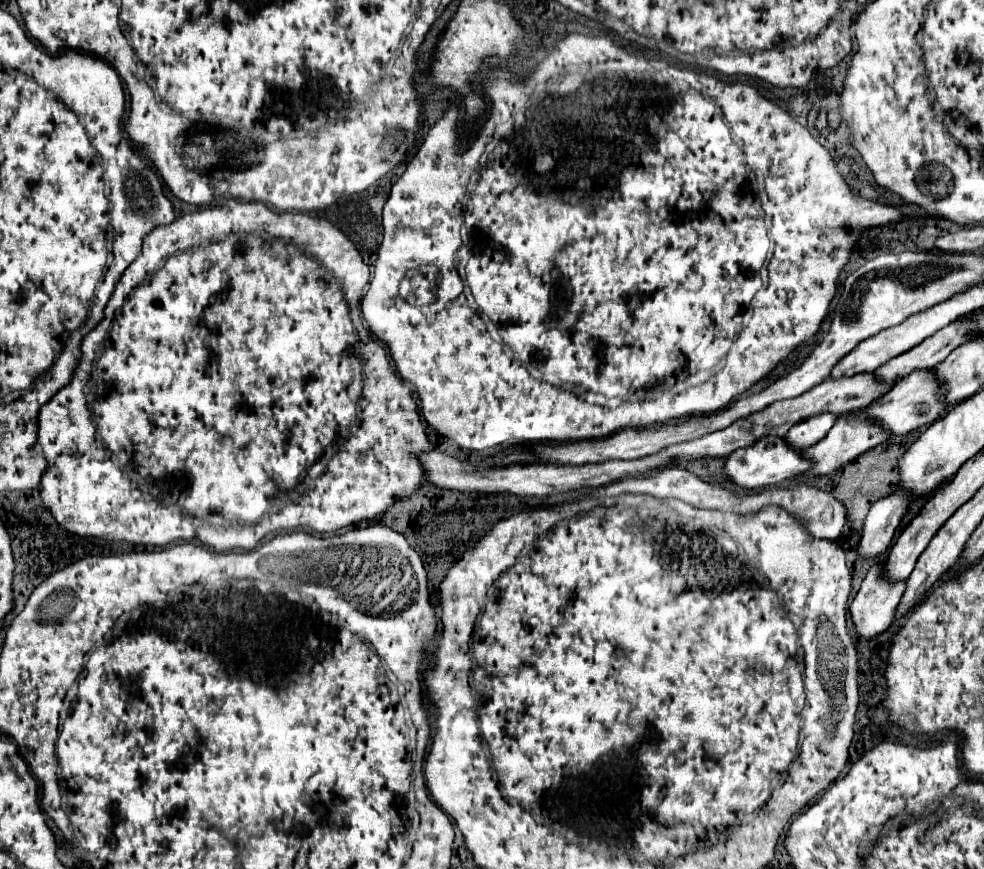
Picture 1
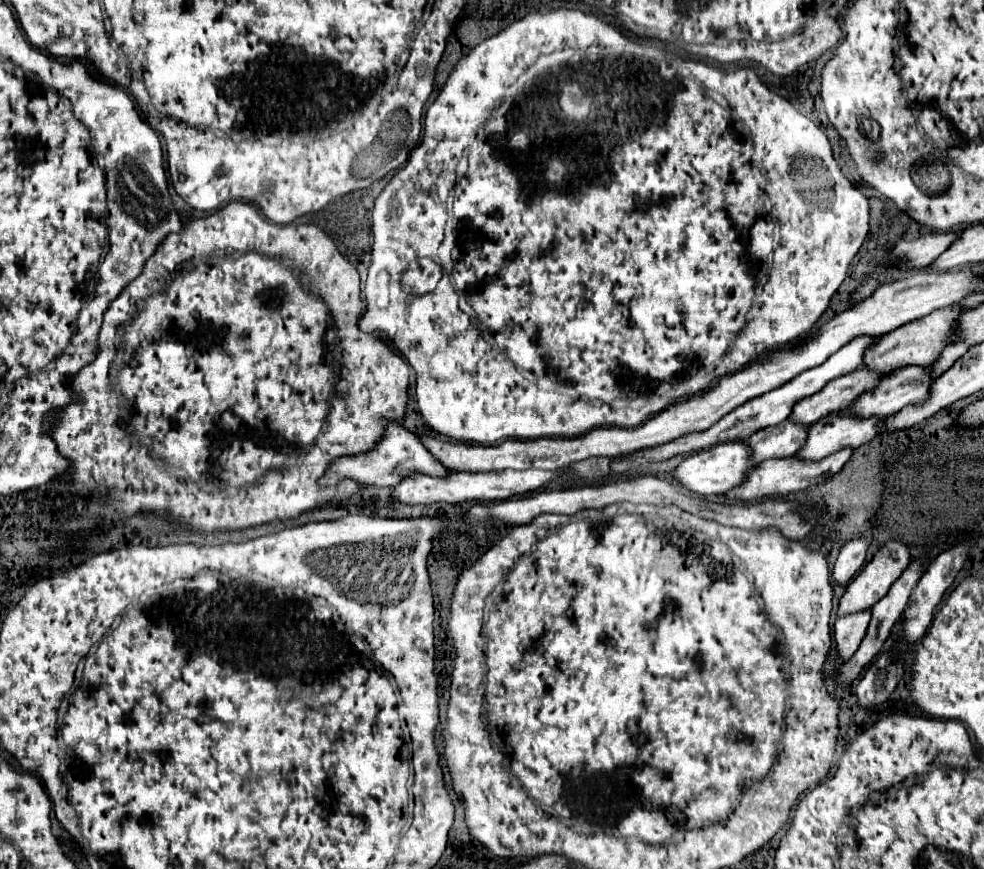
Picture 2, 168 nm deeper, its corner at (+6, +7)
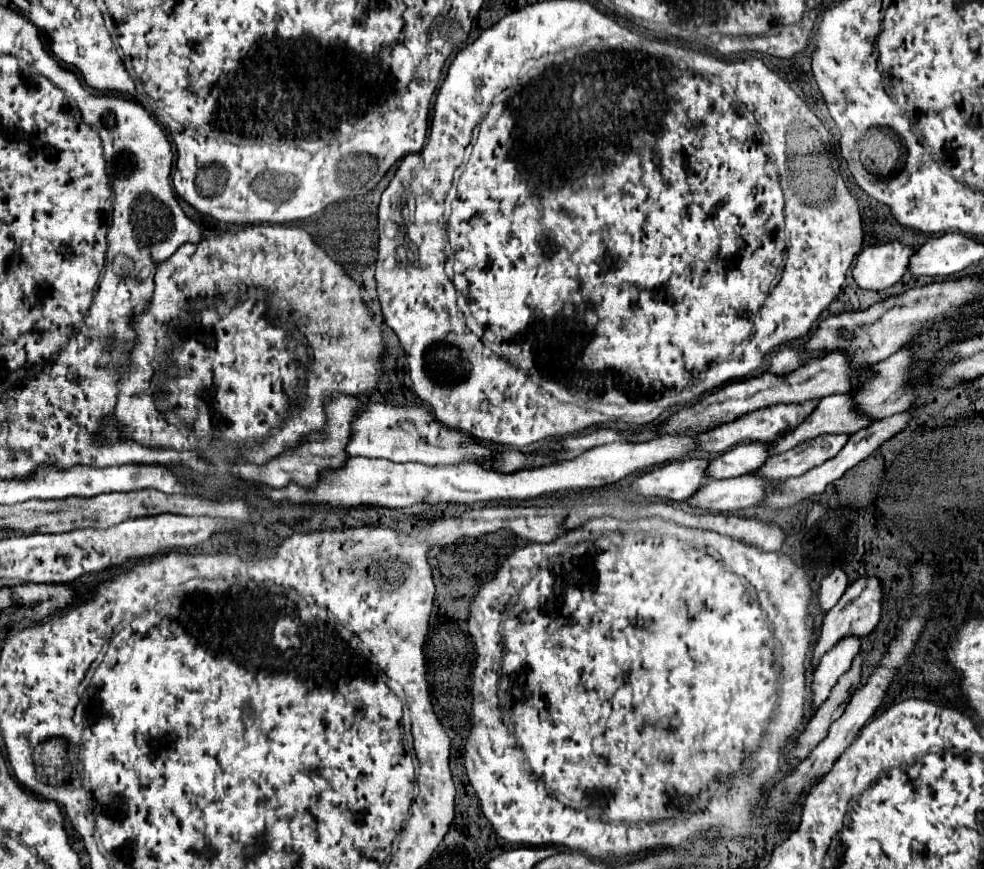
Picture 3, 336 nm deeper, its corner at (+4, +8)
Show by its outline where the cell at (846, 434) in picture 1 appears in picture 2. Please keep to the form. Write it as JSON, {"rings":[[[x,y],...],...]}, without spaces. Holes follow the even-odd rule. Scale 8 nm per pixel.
{"rings":[[[840,449],[838,453],[832,453],[830,457],[824,457],[822,461],[798,461],[798,457],[794,457],[794,455],[782,457],[782,459],[764,461],[762,465],[758,465],[758,467],[746,477],[746,481],[744,481],[740,487],[728,491],[726,497],[730,497],[730,499],[740,499],[740,501],[756,501],[756,499],[764,499],[764,497],[778,497],[778,495],[784,497],[784,495],[802,491],[802,489],[814,485],[816,481],[838,473],[838,471],[846,465],[846,461],[852,457],[852,451],[854,451],[854,449]]]}

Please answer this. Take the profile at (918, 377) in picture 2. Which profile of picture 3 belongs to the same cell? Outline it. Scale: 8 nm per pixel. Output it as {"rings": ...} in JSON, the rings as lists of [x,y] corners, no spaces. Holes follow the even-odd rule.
{"rings":[[[832,394],[818,402],[808,420],[798,424],[792,432],[784,432],[784,436],[772,440],[768,444],[768,452],[776,456],[818,436],[844,432],[854,434],[866,426],[870,426],[870,422],[864,416],[860,416],[860,412],[856,412],[848,394]]]}

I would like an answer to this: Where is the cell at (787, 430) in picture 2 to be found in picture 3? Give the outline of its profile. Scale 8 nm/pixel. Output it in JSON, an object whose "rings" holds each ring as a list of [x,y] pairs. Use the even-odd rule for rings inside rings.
{"rings":[[[750,442],[750,444],[738,444],[732,450],[724,452],[722,456],[710,460],[706,468],[706,476],[714,480],[726,480],[744,476],[764,464],[768,458],[768,444],[764,448],[764,442]]]}

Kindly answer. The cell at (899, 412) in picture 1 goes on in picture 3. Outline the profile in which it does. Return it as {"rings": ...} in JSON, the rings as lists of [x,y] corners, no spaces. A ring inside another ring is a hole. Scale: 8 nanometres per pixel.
{"rings":[[[844,434],[818,436],[816,440],[808,440],[780,456],[768,458],[754,474],[766,480],[786,480],[792,476],[800,476],[810,468],[834,458],[846,442],[848,442],[848,436]]]}

